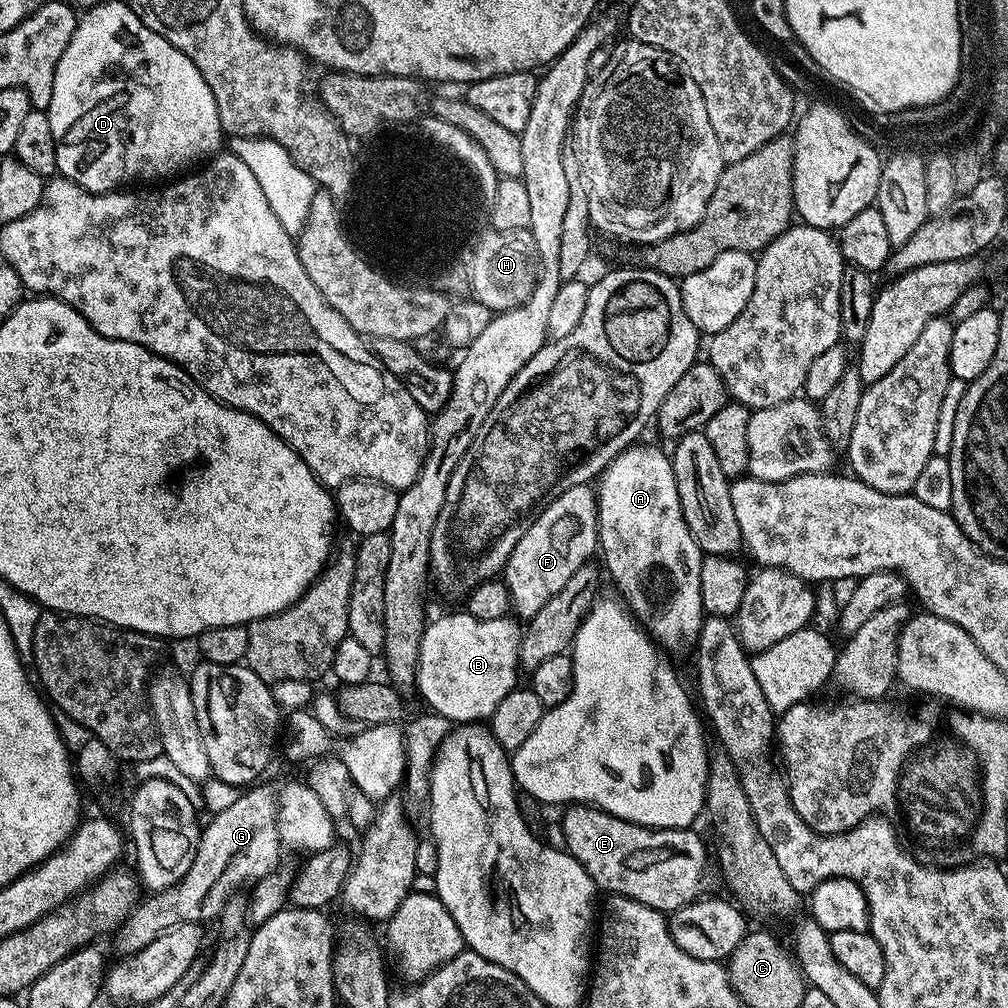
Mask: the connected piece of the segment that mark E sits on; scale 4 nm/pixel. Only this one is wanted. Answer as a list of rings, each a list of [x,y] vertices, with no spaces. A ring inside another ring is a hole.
[[[573,803],[563,809],[562,825],[565,832],[567,852],[590,874],[597,889],[613,896],[626,896],[659,912],[671,914],[695,901],[701,895],[704,871],[708,868],[710,852],[704,849],[704,840],[692,828],[643,828],[641,824],[631,824],[608,812],[587,804]]]

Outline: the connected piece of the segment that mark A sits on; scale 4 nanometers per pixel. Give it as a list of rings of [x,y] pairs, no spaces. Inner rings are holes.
[[[637,442],[617,453],[598,477],[594,488],[598,548],[602,556],[604,552],[604,564],[628,611],[657,645],[676,648],[683,640],[695,641],[706,615],[700,594],[702,553],[683,518],[669,453],[644,443]]]

